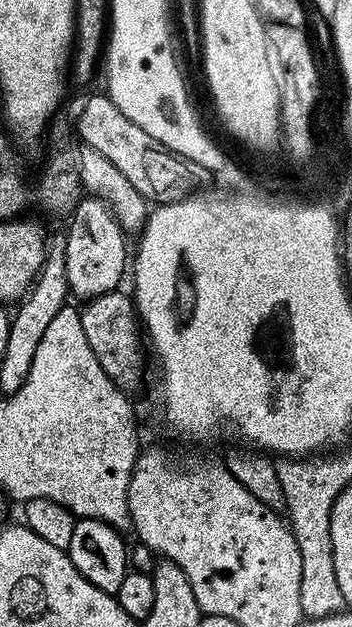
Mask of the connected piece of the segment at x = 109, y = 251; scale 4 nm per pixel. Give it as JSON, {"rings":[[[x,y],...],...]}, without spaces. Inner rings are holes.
{"rings":[[[85,197],[69,219],[68,225],[69,229],[67,235],[65,234],[64,244],[66,281],[70,294],[73,297],[81,298],[81,301],[88,301],[116,290],[121,285],[120,281],[124,271],[126,274],[129,254],[127,255],[125,249],[126,236],[108,205],[98,197]]]}

